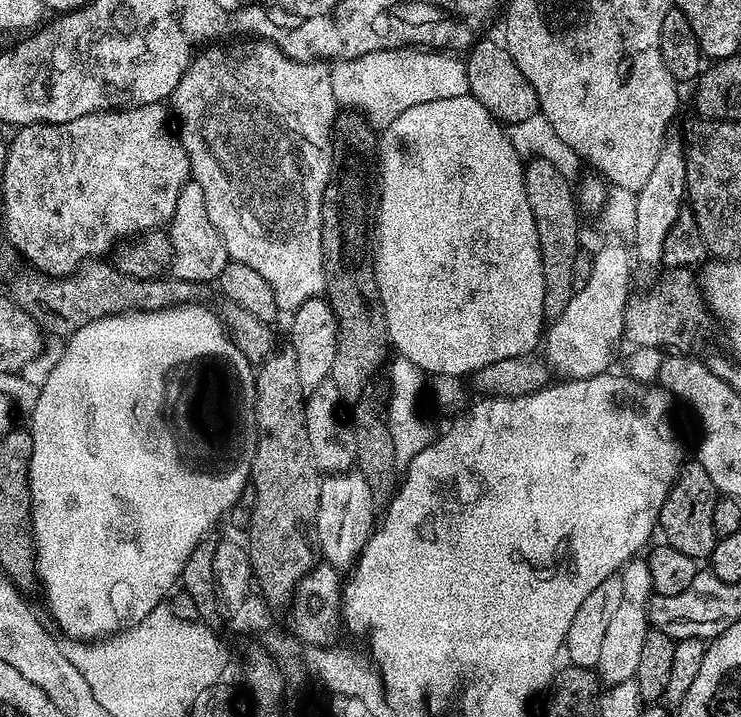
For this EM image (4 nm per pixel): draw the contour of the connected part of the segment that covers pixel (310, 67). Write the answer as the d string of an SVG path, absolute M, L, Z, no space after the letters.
M240 38L235 42L205 47L188 65L170 97L170 108L178 125L178 135L190 158L191 179L202 186L207 213L215 229L221 234L222 241L225 242L229 261L237 260L243 265L250 266L256 273L262 274L273 288L274 298L280 310L286 308L294 310L310 298L324 292L322 198L332 173L332 127L338 115L334 86L330 82L331 73L332 69L327 63L319 60L292 60L277 44L272 44L269 40Z

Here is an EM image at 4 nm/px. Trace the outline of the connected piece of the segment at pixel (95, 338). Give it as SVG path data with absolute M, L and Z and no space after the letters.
M189 302L177 304L174 308L163 308L162 310L150 310L149 312L120 312L116 316L98 318L90 322L90 326L82 326L82 330L72 333L67 341L68 349L60 356L60 361L53 366L45 378L44 384L39 385L40 393L36 399L35 406L30 409L32 416L32 457L28 467L28 485L32 495L32 541L36 544L36 575L39 583L44 584L44 600L48 603L48 612L56 619L56 624L65 632L65 637L79 640L81 642L96 642L101 638L107 638L118 629L124 628L124 624L132 624L132 620L140 620L148 609L158 607L165 603L166 597L177 587L182 570L186 567L186 558L194 554L198 545L205 543L208 531L215 526L219 520L223 521L228 516L231 508L239 501L245 484L249 483L252 475L252 459L256 449L256 381L254 379L253 365L244 357L242 350L236 347L232 337L229 336L227 328L224 327L223 319L216 316L201 302Z

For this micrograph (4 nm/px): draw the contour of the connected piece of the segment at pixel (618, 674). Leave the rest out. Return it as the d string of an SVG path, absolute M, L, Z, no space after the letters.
M633 558L618 573L622 582L622 598L615 614L610 617L606 638L602 641L602 654L598 654L595 671L605 685L621 684L635 677L638 661L642 655L642 642L650 630L648 623L648 602L652 599L650 566L647 559Z

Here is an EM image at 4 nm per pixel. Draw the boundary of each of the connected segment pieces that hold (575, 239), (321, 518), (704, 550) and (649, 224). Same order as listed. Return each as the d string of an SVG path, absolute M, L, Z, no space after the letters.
M532 157L524 166L524 185L526 186L526 198L530 202L530 210L534 214L534 226L538 230L538 242L542 254L542 266L544 267L544 295L545 317L555 318L566 310L572 293L572 271L574 270L574 258L581 251L580 244L580 219L576 203L574 184L569 177L564 176L562 170L558 170L553 162L546 158Z
M341 470L325 475L320 482L314 540L327 563L338 570L348 570L355 565L356 557L372 536L378 520L378 507L371 497L369 483L357 470Z
M692 458L685 462L670 494L666 494L666 502L662 502L658 528L661 533L664 531L663 543L670 545L674 550L682 550L682 554L686 554L691 560L707 561L717 541L713 521L717 499L715 484L698 460Z
M669 134L662 142L662 150L658 154L657 163L649 181L636 194L636 222L632 233L634 246L632 250L635 261L646 268L658 268L661 263L662 246L666 242L667 231L674 224L678 214L683 211L687 195L686 162L684 158L684 142L679 135Z

